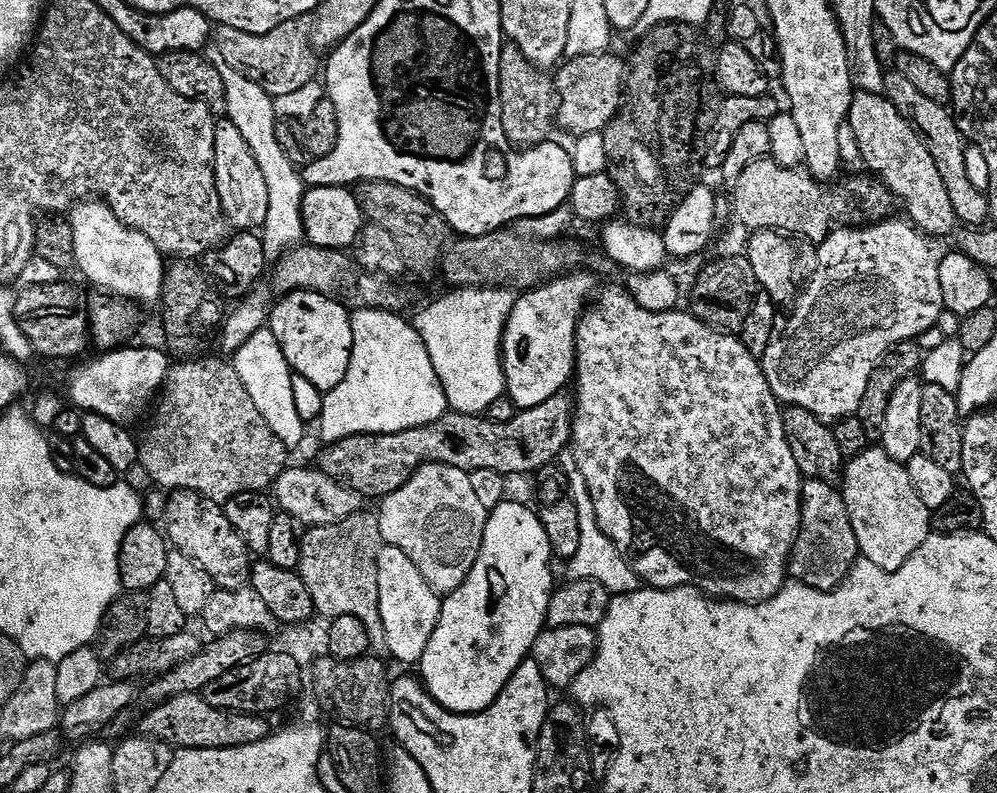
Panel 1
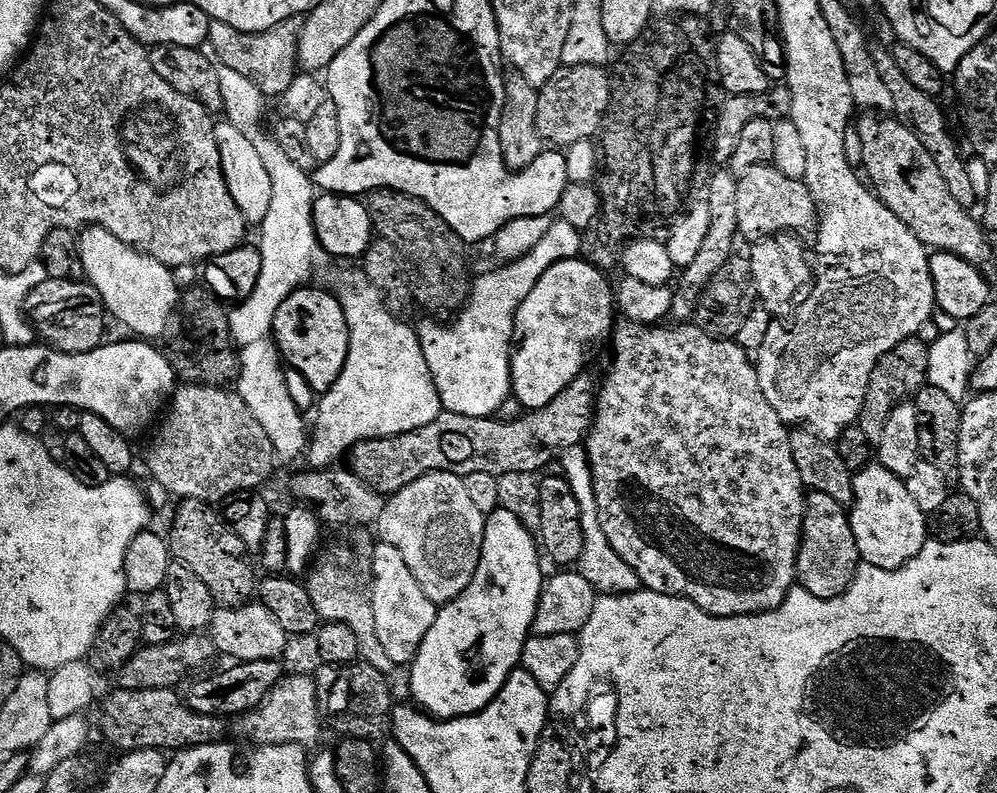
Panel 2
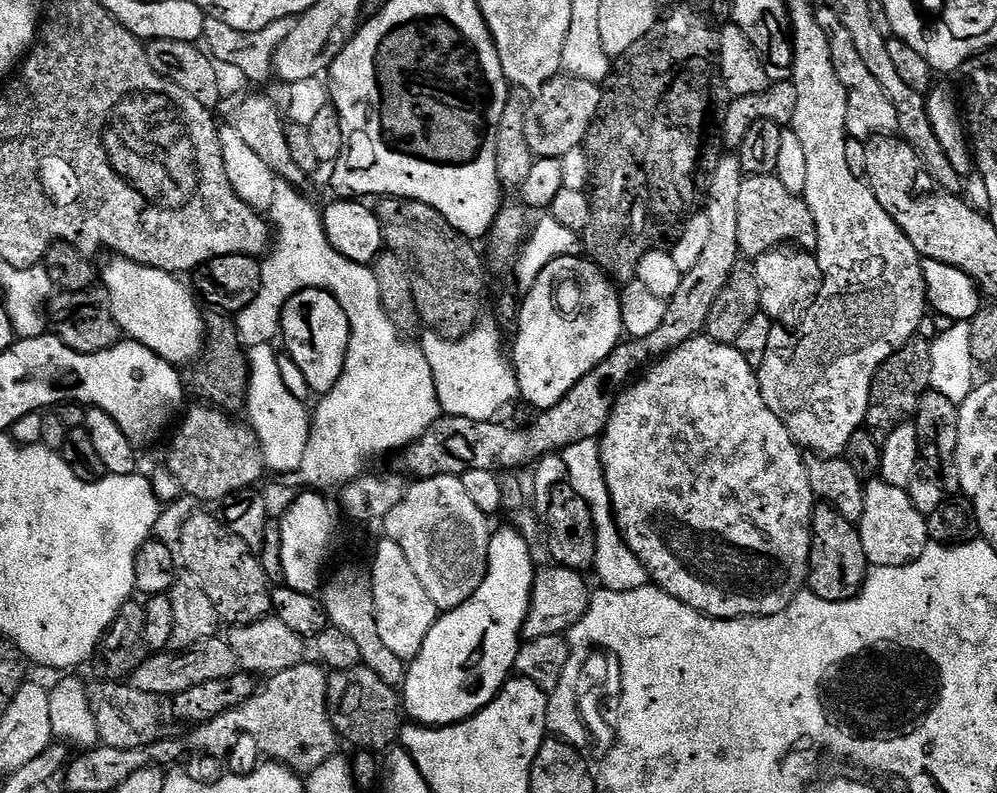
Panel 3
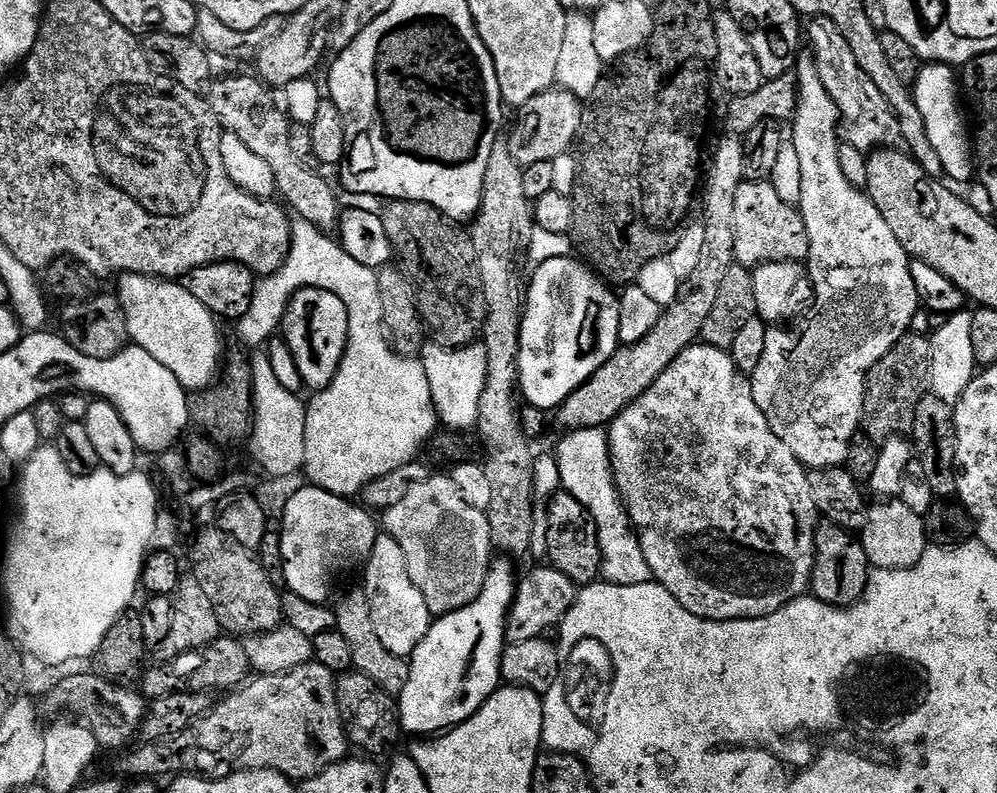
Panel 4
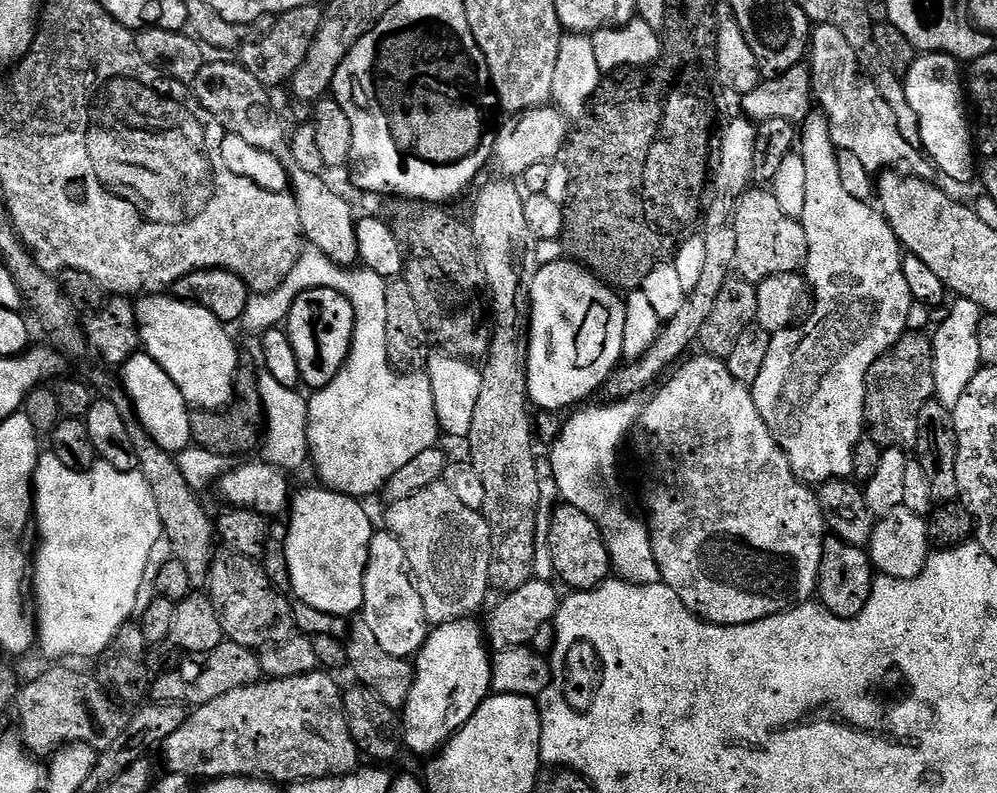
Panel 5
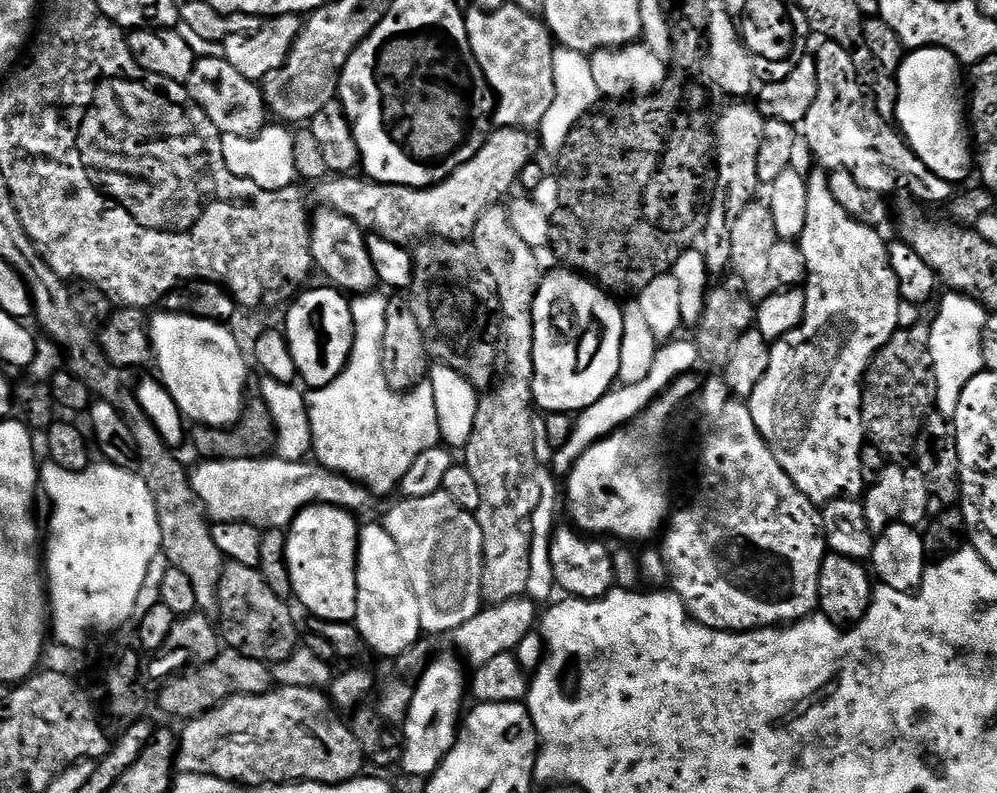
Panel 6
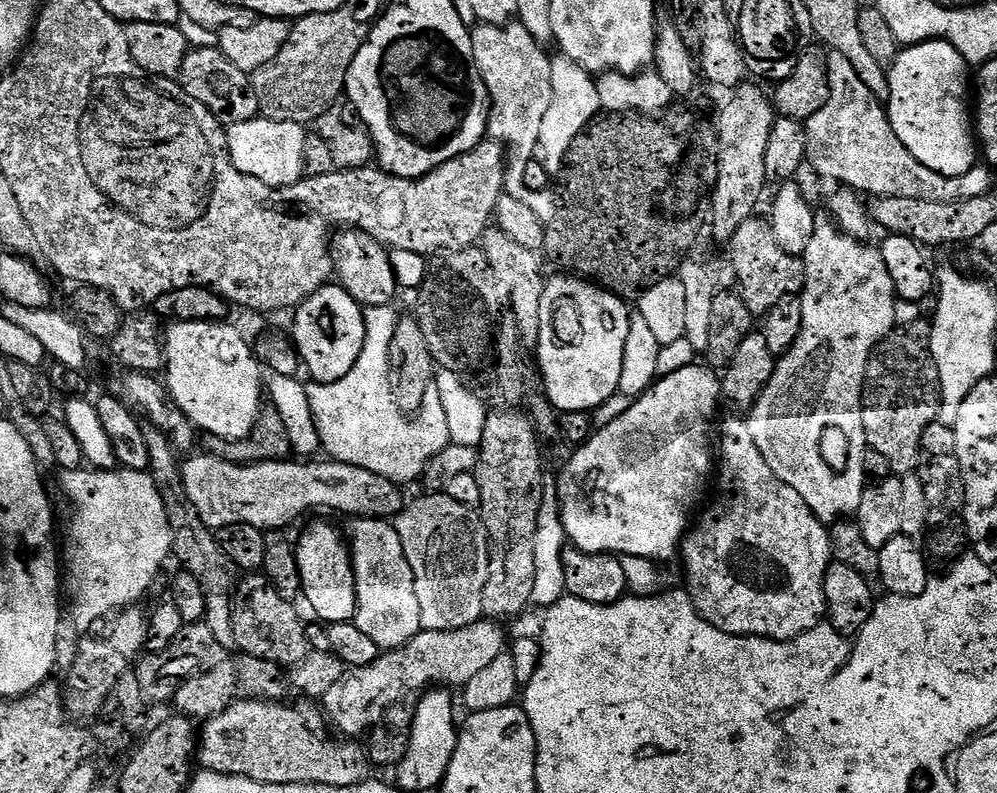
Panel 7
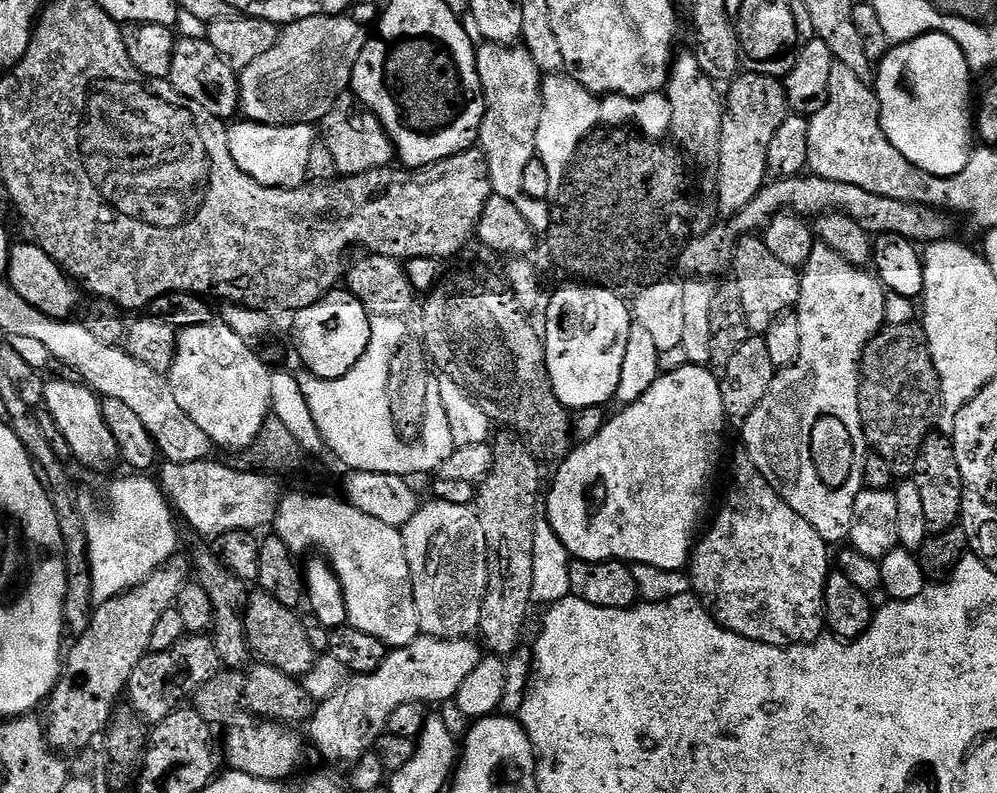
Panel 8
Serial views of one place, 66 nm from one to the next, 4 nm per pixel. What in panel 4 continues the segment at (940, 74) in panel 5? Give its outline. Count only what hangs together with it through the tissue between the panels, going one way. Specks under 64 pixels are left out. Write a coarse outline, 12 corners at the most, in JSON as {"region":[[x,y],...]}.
{"region":[[925,63],[918,114],[944,176],[967,185],[974,140],[960,113],[957,69]]}

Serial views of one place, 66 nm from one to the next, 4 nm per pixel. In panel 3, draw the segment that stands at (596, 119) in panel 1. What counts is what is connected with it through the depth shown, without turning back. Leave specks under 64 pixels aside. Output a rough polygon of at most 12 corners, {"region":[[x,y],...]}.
{"region":[[561,74],[524,114],[533,157],[583,145],[601,85]]}

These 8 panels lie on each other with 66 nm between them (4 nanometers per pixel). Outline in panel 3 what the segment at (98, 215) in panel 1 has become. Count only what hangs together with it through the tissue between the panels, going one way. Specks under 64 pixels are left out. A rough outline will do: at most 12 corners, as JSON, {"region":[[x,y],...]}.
{"region":[[113,255],[102,288],[121,333],[171,364],[206,347],[171,272]]}

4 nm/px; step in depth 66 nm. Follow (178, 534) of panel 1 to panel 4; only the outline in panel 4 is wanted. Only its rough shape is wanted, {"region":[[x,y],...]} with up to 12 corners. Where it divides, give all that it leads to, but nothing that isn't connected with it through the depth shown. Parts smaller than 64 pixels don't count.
{"region":[[209,526],[192,568],[225,633],[284,624],[257,553]]}

